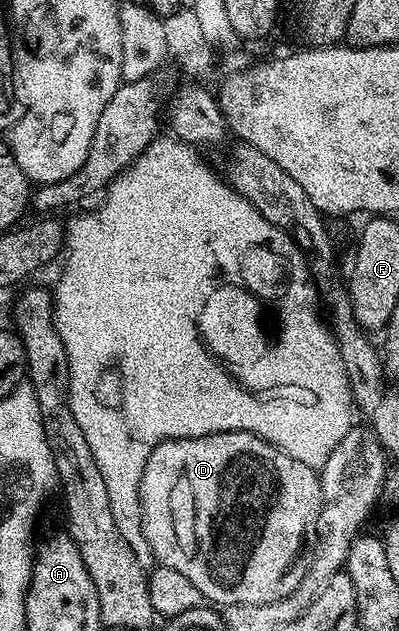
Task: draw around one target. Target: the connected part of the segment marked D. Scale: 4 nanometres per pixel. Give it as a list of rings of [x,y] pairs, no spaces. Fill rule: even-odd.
[[[215,432],[212,436],[198,436],[192,440],[162,440],[151,451],[145,462],[143,481],[140,484],[140,506],[143,508],[143,530],[148,540],[150,555],[156,556],[159,564],[169,566],[180,574],[185,574],[193,586],[197,586],[200,597],[212,605],[230,606],[232,604],[270,604],[280,599],[283,588],[283,575],[291,568],[291,560],[283,556],[287,552],[286,536],[295,536],[303,527],[314,525],[323,504],[320,473],[316,469],[305,466],[305,462],[297,462],[297,458],[289,458],[280,448],[275,448],[259,436],[251,432]],[[264,536],[271,549],[263,553],[259,549],[259,539]]]

